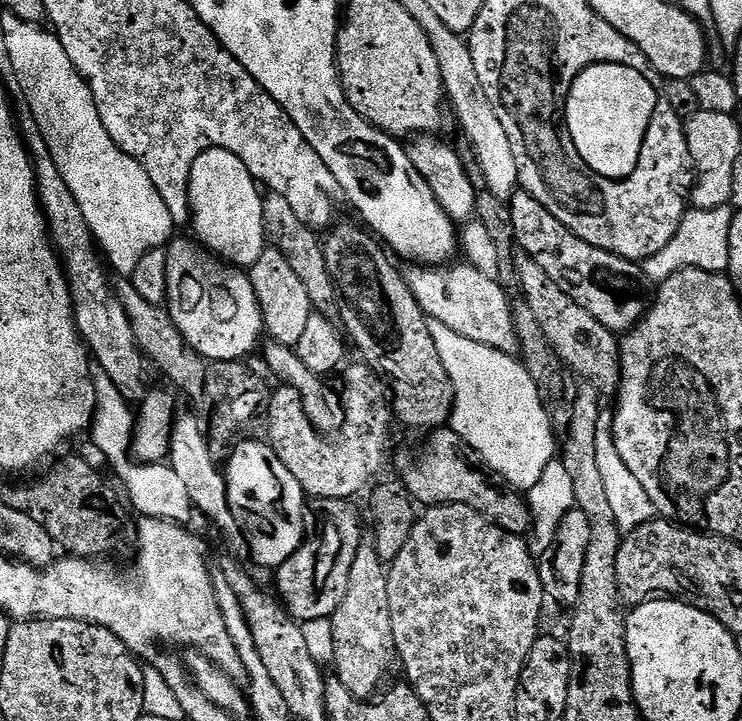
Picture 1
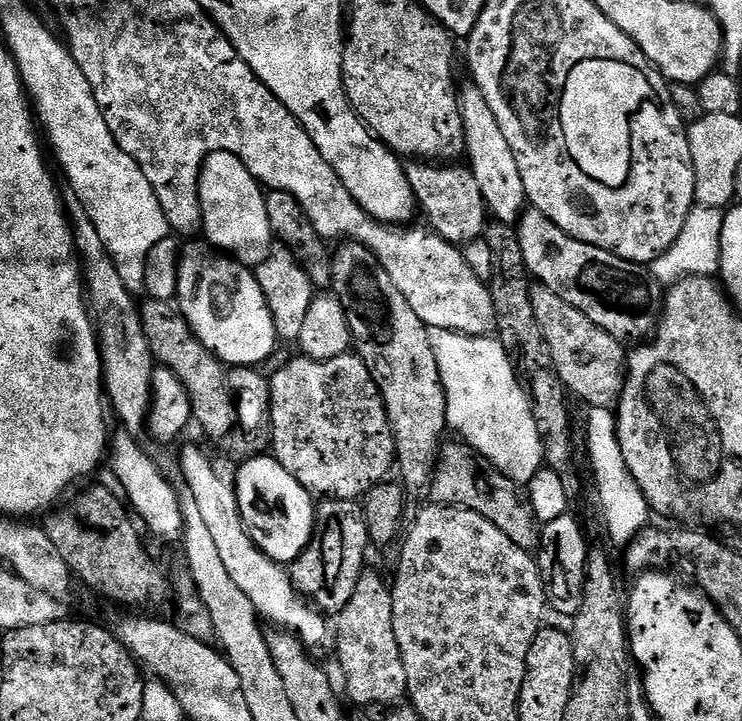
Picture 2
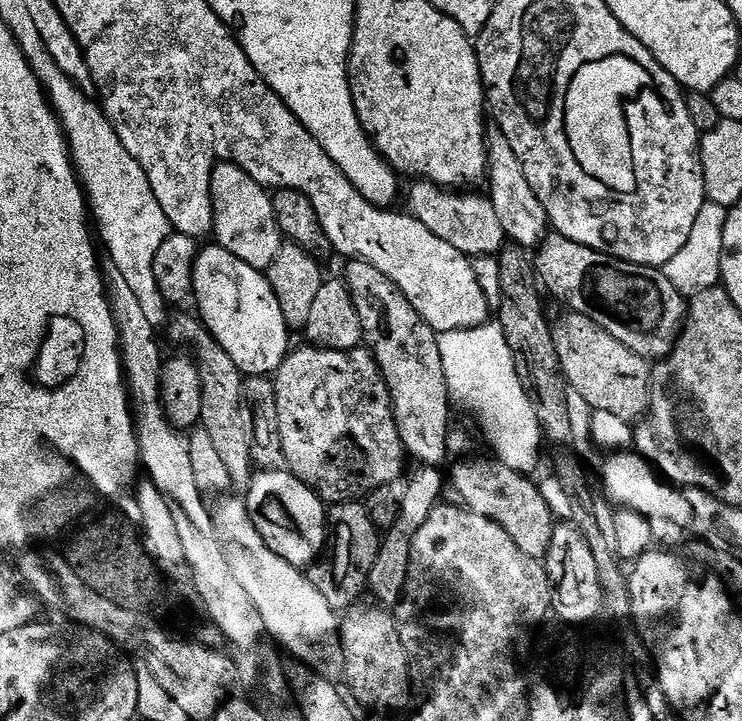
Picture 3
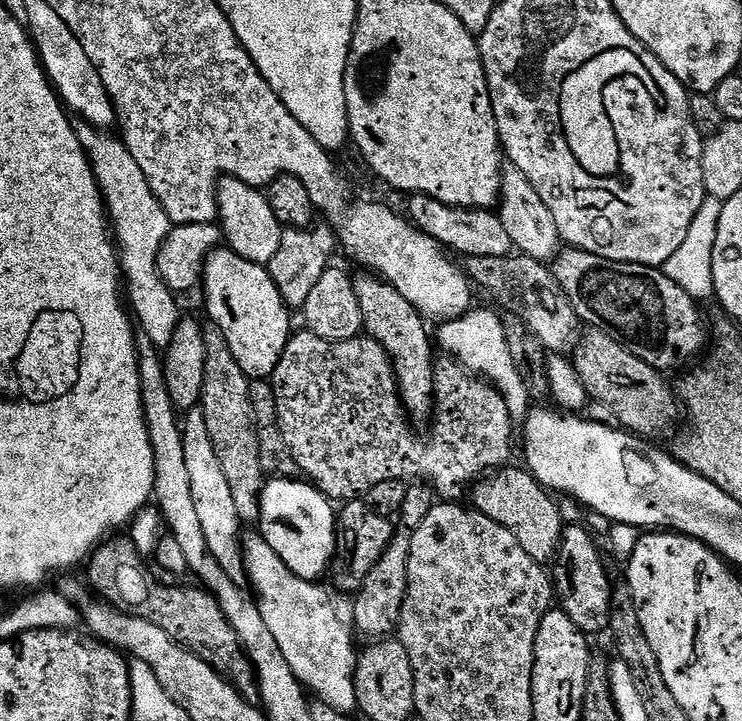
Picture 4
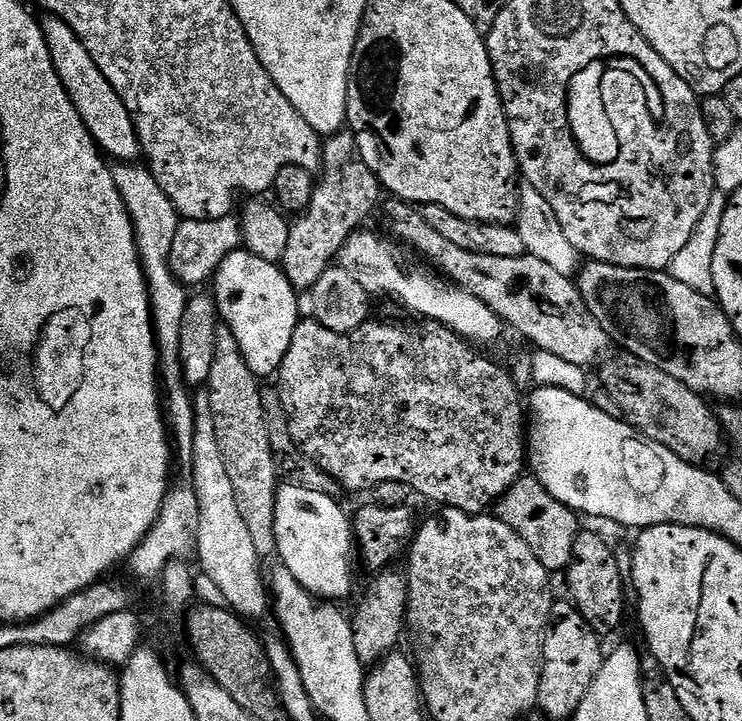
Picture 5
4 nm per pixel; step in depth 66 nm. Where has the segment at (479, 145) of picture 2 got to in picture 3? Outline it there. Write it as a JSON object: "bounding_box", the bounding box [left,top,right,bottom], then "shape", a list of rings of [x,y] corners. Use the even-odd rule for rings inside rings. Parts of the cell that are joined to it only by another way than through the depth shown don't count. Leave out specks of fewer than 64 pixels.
{"bounding_box":[486,126,550,250],"shape":[[[492,126],[487,129],[486,135],[488,138],[486,192],[498,214],[498,222],[502,222],[502,230],[511,243],[521,244],[529,250],[535,249],[550,232],[546,210],[542,202],[538,202],[538,194],[534,194],[534,186],[526,182],[526,170],[522,170],[522,162],[518,162],[518,154],[510,150],[510,142],[506,142],[506,134],[502,134],[500,128]]]}

